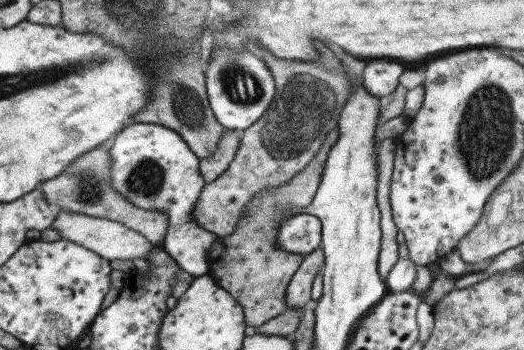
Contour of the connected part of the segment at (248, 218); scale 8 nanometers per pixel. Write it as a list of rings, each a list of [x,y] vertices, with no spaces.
[[[332,129],[325,134],[315,155],[305,167],[282,186],[263,188],[247,203],[242,216],[229,235],[215,238],[207,252],[207,274],[209,278],[242,307],[245,325],[255,329],[275,318],[286,308],[285,290],[291,277],[304,259],[303,255],[283,251],[275,243],[280,217],[286,209],[305,207],[311,203],[316,192],[325,158],[335,143],[338,131]]]

